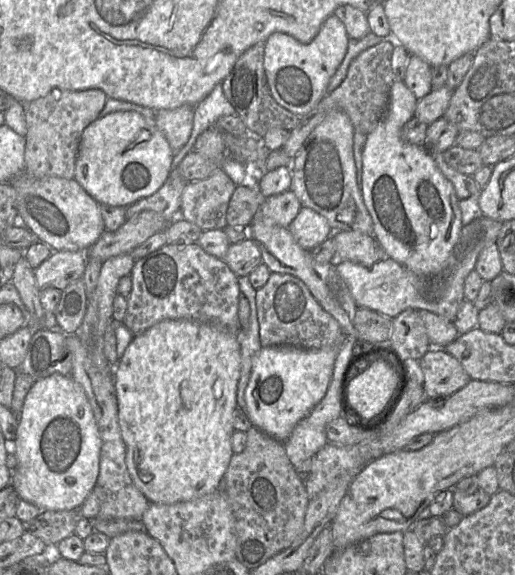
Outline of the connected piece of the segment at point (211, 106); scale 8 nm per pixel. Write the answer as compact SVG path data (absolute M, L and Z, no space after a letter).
M218 83L210 94L194 107L191 134L186 144L174 153L172 168L178 166L184 156L192 150L196 138L207 128L214 126L219 117L234 114L235 109L226 99L221 83Z

